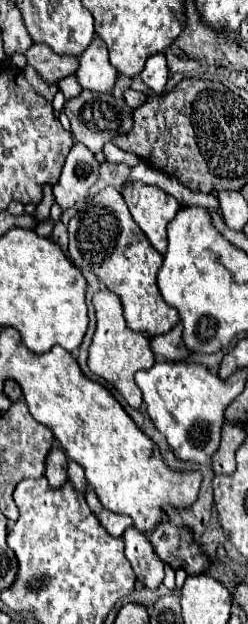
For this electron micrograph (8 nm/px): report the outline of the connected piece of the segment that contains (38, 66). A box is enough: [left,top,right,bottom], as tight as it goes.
[26,43,78,83]

